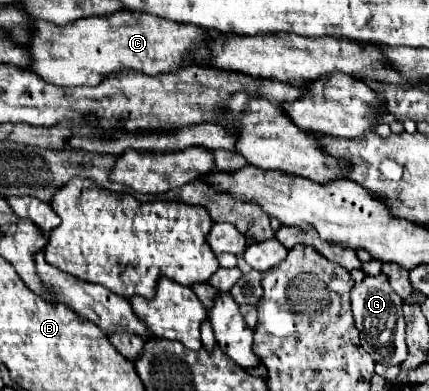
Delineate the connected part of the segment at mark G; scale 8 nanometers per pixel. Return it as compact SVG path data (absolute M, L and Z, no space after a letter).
M367 275L351 291L351 309L353 309L355 325L361 333L361 345L365 351L371 353L375 363L401 365L407 359L405 321L403 321L401 305L403 299L389 287L389 279L385 279L385 275L377 275L377 277Z

